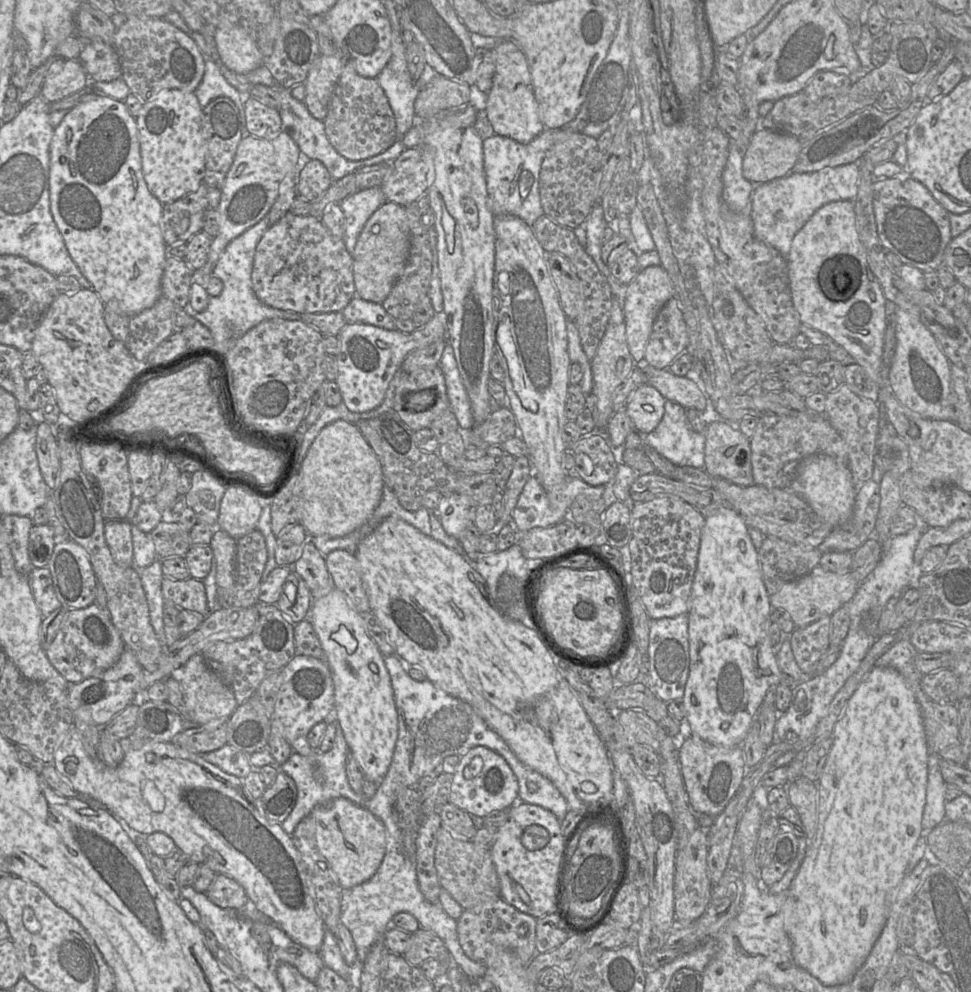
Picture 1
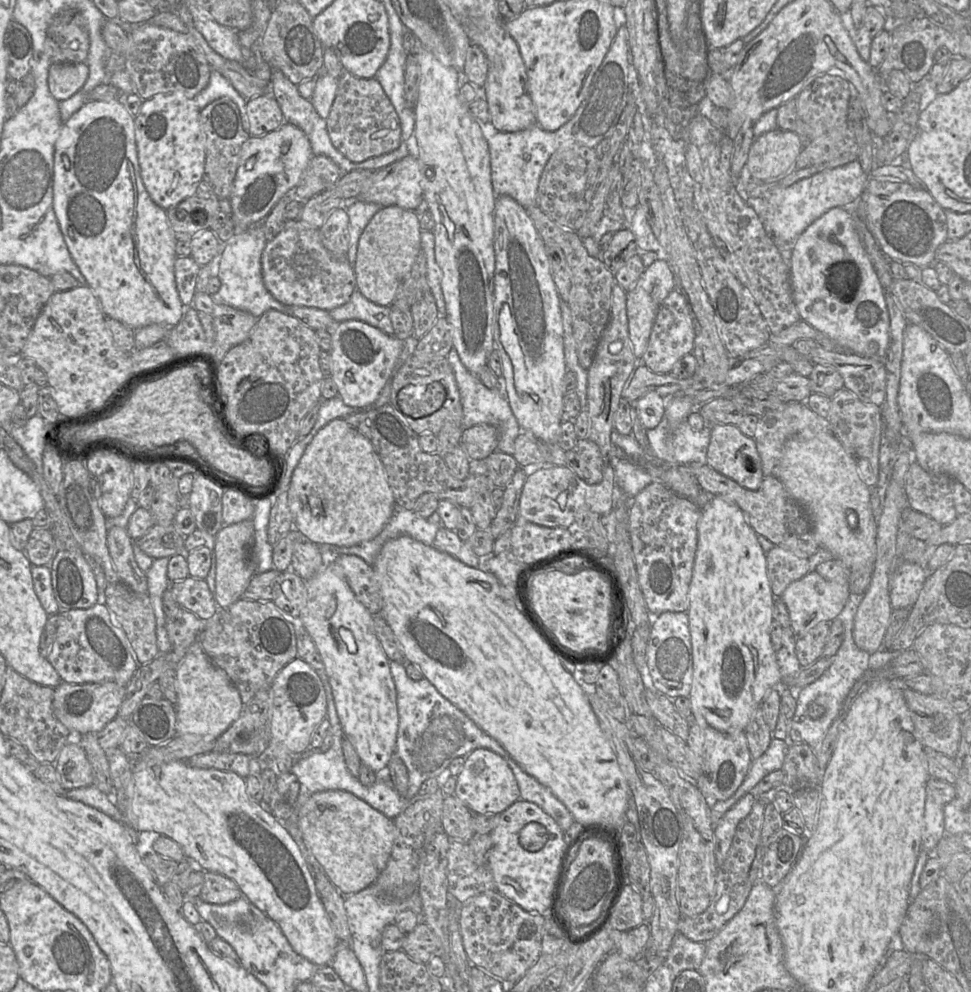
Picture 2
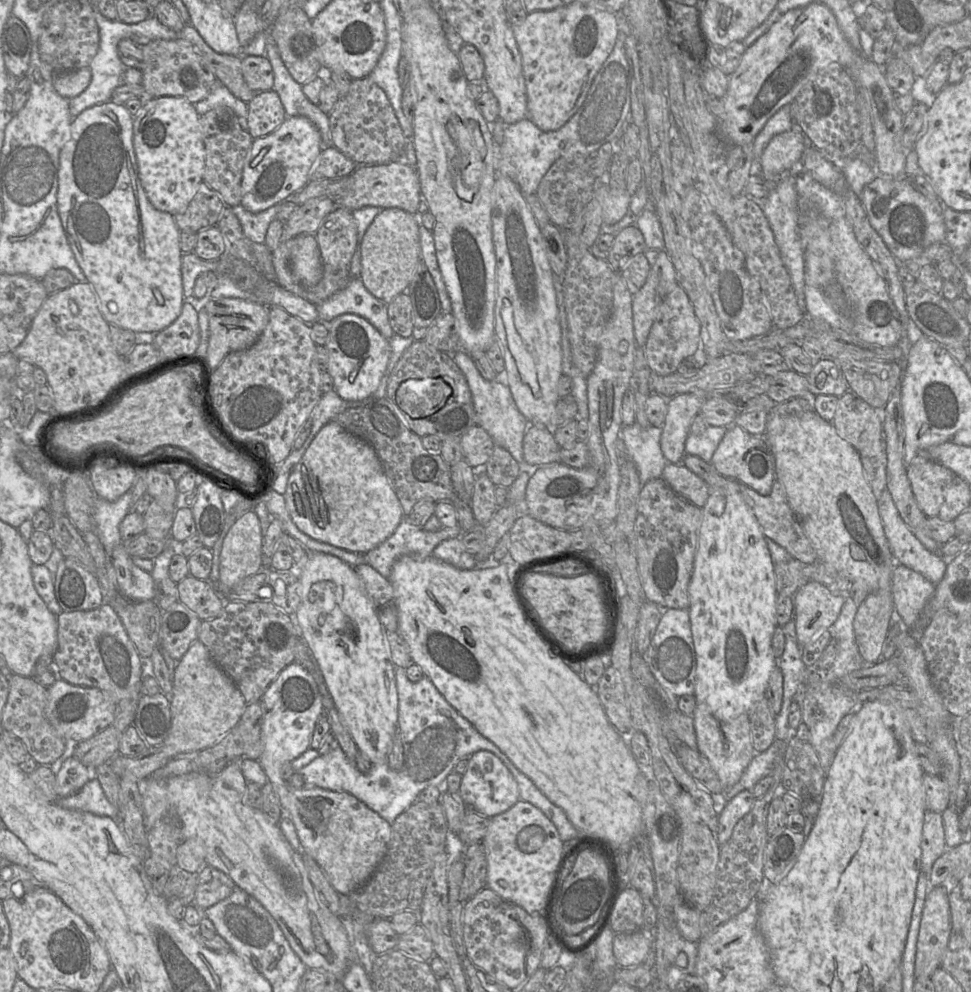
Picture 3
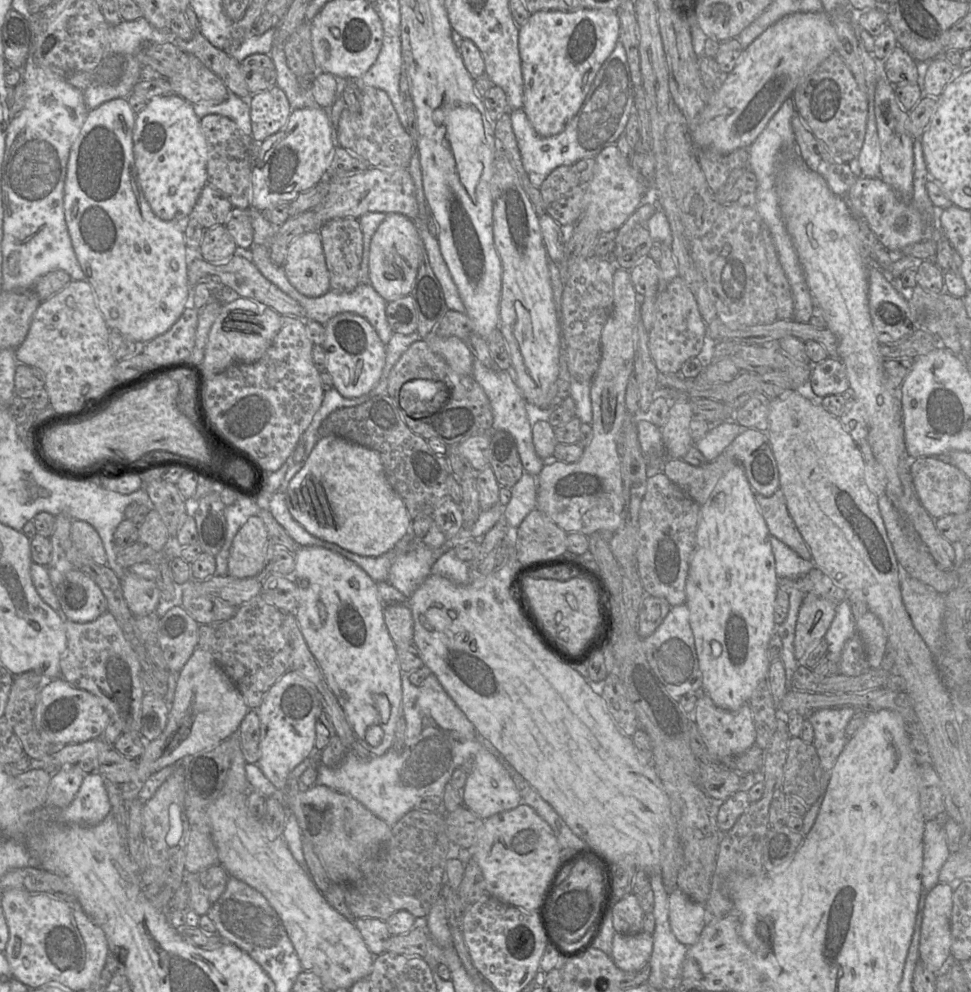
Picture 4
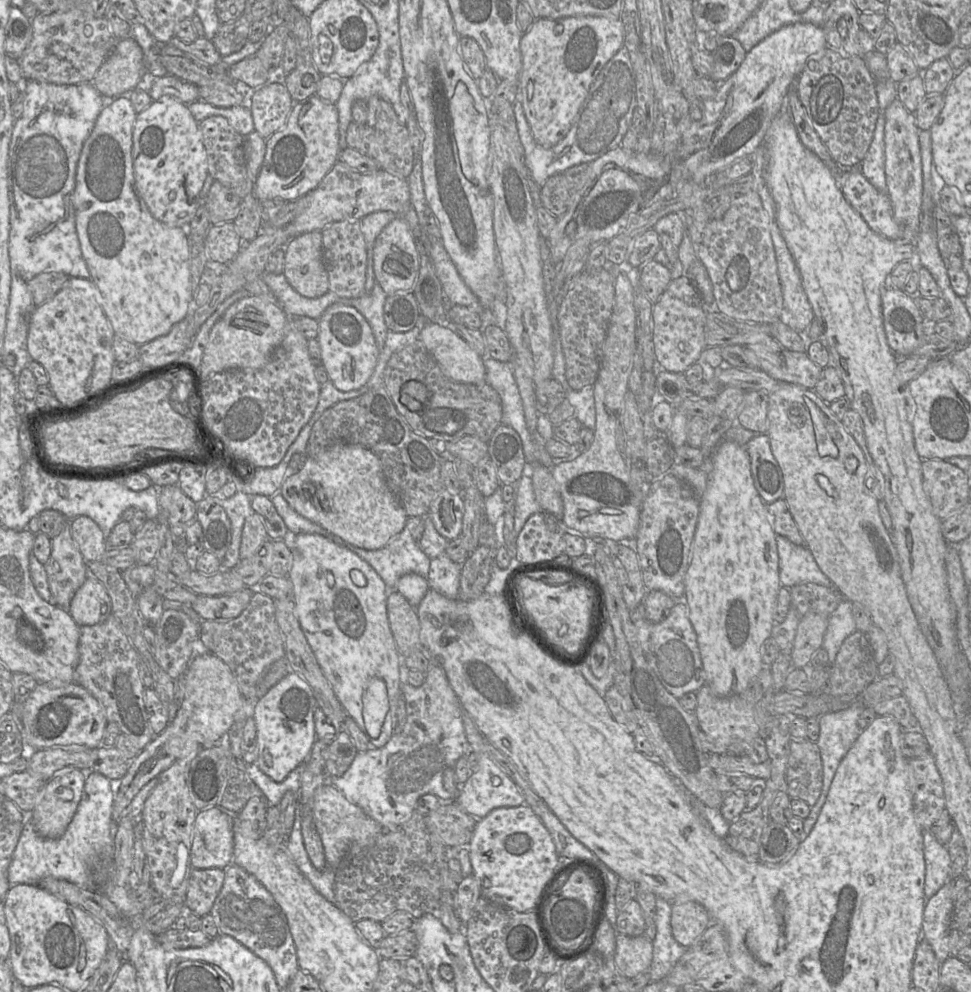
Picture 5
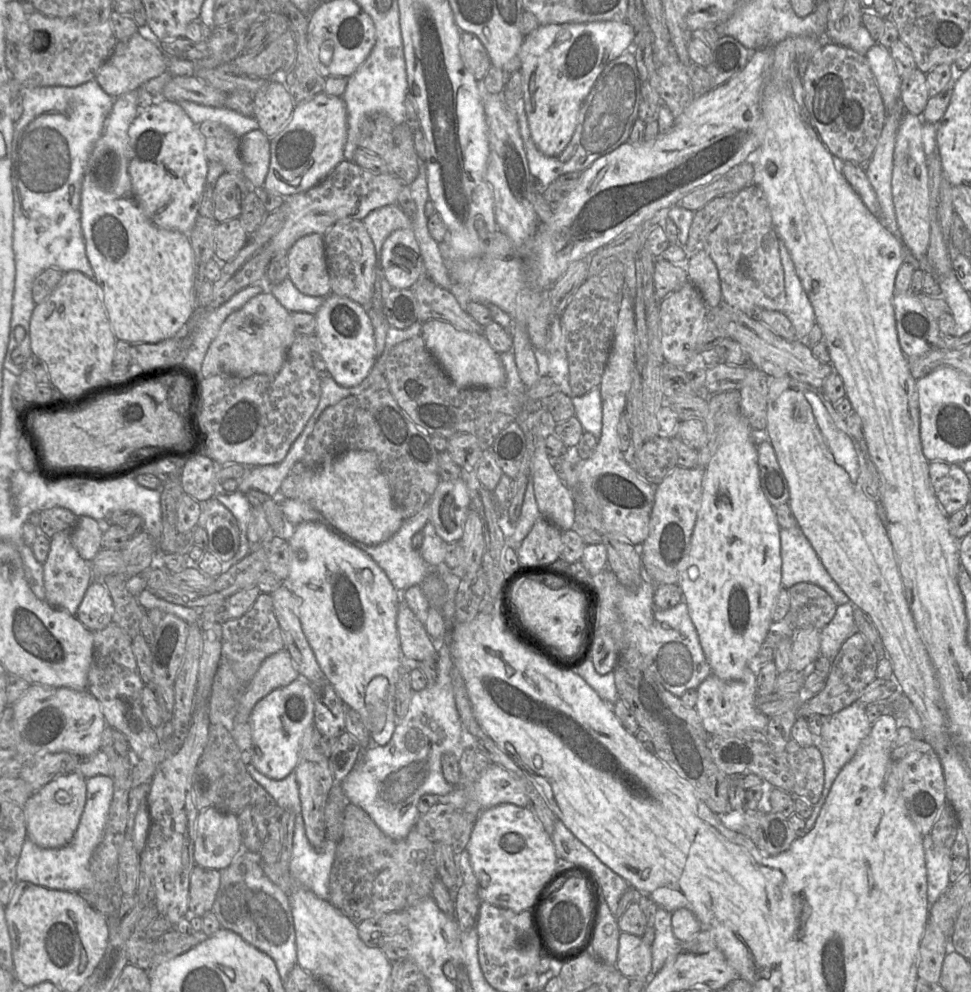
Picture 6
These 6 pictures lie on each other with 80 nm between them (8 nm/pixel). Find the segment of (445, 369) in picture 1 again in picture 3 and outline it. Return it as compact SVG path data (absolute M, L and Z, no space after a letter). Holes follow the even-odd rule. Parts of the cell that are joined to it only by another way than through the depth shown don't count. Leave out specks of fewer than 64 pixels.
M457 350L452 354L452 358L465 376L471 391L473 406L476 413L476 426L482 427L491 436L495 446L507 450L519 463L520 474L508 489L506 503L523 502L526 488L531 478L526 471L529 471L529 468L532 467L524 461L523 457L523 439L530 423L519 411L509 386L505 386L495 380L485 380L478 372L473 358L464 351Z

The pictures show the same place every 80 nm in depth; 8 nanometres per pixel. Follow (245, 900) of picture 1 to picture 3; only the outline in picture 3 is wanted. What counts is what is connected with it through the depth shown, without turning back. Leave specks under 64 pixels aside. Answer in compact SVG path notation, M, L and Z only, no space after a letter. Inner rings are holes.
M205 866L197 873L197 886L193 904L205 910L227 898L235 889L234 882L222 871Z

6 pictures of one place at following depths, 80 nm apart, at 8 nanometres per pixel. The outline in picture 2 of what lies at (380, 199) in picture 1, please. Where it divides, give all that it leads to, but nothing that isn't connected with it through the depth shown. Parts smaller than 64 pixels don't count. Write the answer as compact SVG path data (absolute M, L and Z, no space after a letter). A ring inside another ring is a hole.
M354 199L345 206L349 217L349 247L346 259L355 263L359 238L375 213L381 208L379 204Z

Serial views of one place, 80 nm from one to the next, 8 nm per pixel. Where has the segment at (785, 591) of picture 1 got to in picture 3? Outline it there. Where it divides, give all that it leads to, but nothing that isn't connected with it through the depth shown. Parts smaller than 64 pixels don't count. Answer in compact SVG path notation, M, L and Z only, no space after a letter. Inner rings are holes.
M813 580L798 589L793 596L793 615L800 652L803 646L836 621L844 601L843 596L833 594Z

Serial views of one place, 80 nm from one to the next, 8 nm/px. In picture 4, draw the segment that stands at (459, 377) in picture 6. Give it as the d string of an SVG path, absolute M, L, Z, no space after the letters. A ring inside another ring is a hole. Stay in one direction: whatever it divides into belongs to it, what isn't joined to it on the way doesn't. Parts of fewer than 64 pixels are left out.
M435 332L422 340L435 354L443 358L455 373L472 376L473 355L463 340L457 337L441 337Z

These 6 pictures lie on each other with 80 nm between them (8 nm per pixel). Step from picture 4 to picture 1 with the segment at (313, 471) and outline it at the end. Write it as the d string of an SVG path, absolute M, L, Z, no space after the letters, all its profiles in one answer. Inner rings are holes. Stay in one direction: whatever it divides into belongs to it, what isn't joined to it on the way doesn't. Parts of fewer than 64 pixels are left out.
M337 420L324 427L300 468L300 523L310 536L343 537L361 527L378 506L385 485L380 463L356 424Z

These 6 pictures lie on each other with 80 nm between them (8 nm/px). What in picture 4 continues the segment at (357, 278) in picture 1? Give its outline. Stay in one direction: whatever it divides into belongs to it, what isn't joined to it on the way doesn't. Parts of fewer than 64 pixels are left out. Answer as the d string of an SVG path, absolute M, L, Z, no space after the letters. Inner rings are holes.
M386 213L372 236L368 263L370 285L387 303L412 292L420 261L418 240L416 221L399 213Z

